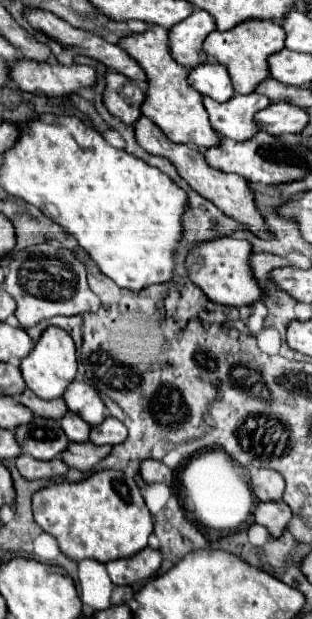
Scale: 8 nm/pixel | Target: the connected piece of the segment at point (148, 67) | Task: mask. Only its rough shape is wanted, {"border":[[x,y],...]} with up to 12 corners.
{"border":[[152,27],[120,41],[148,75],[142,113],[174,143],[220,145],[188,69]]}

